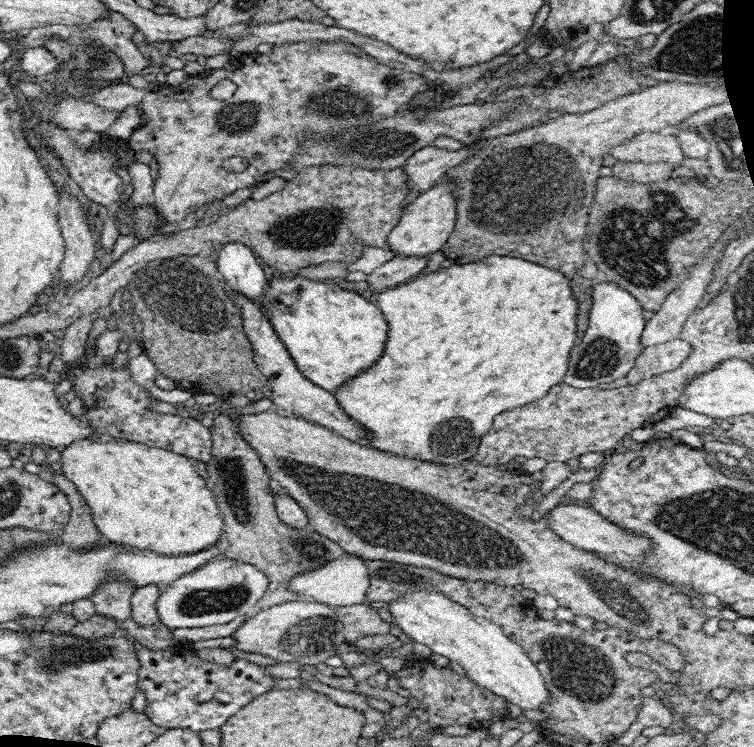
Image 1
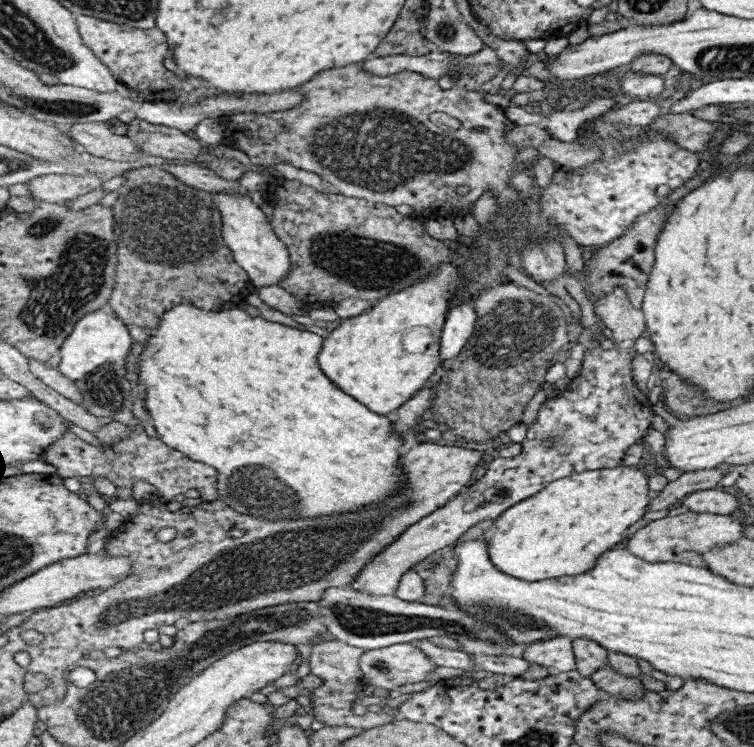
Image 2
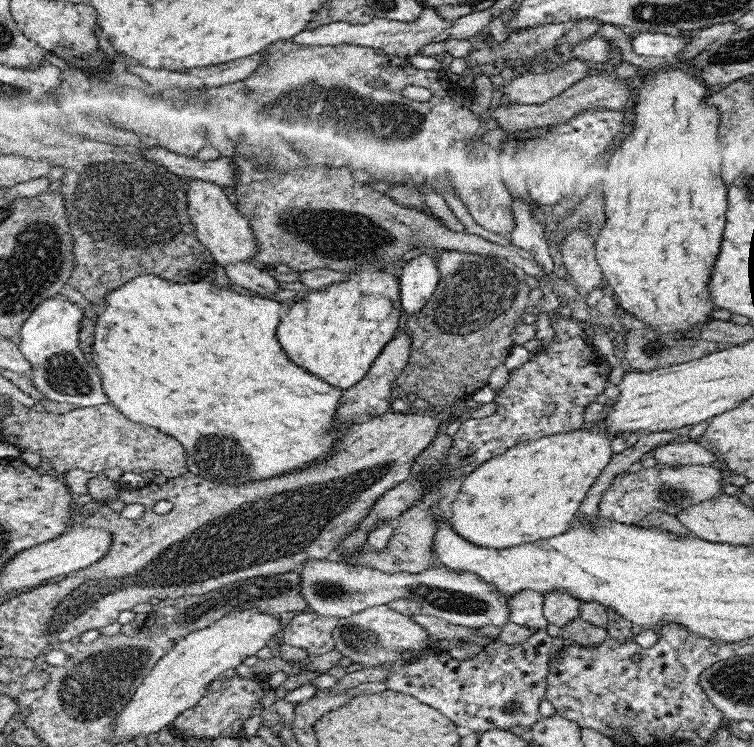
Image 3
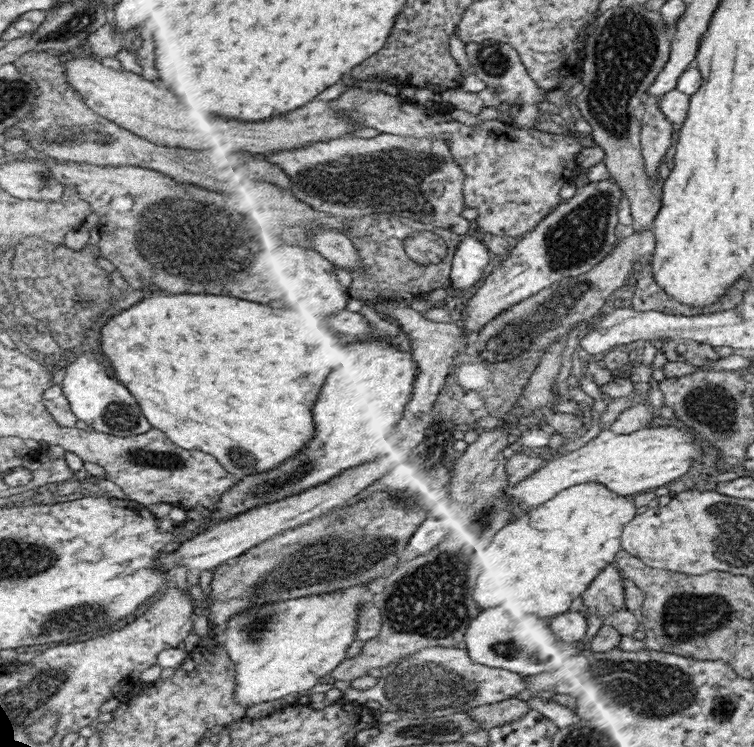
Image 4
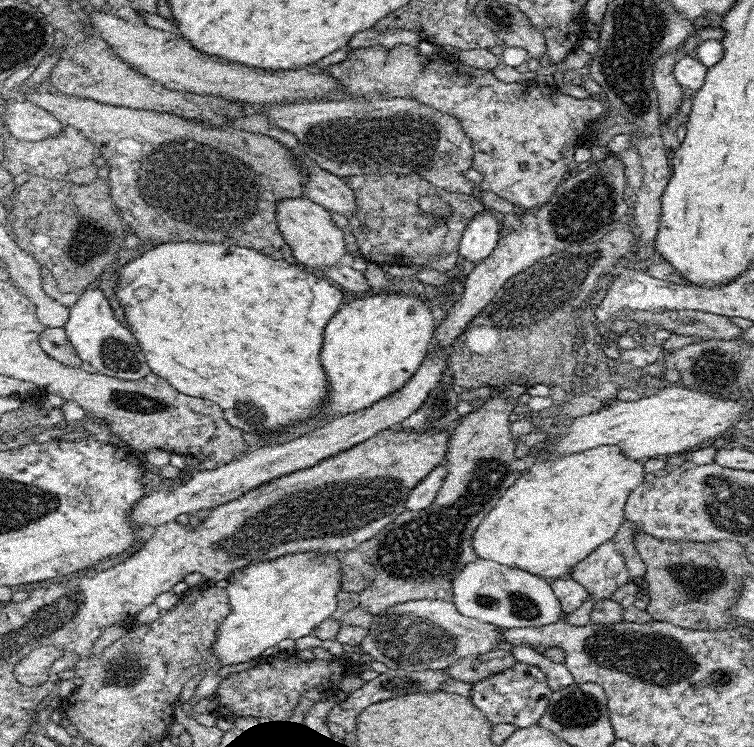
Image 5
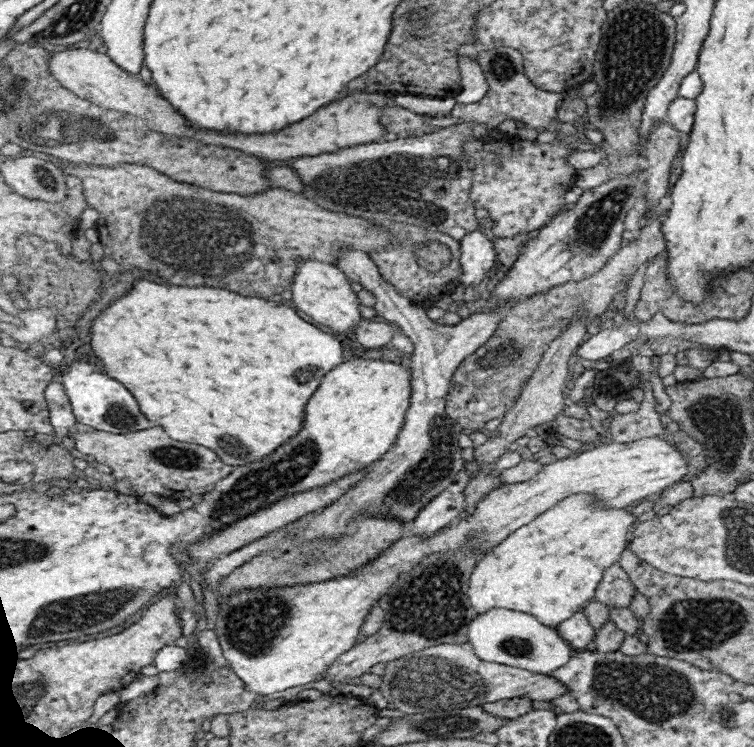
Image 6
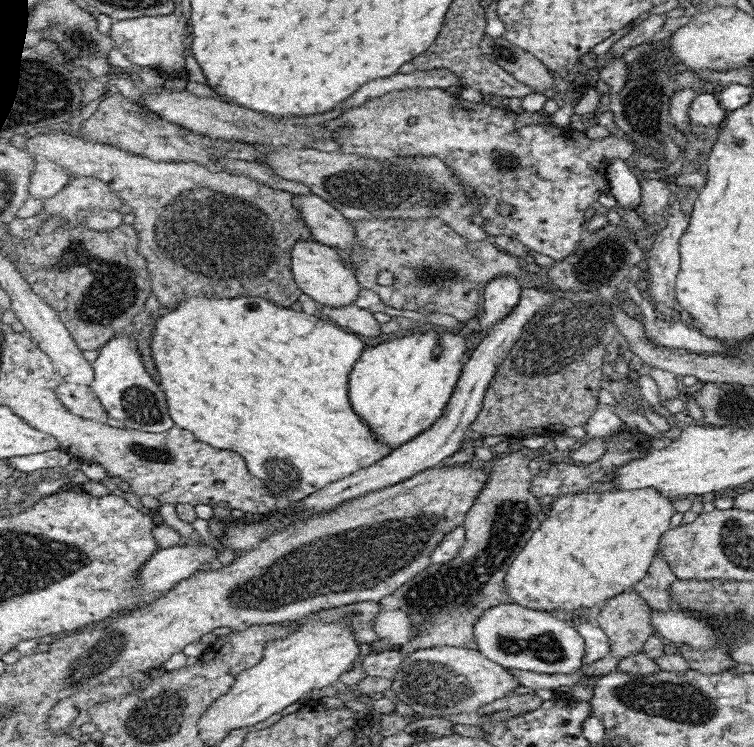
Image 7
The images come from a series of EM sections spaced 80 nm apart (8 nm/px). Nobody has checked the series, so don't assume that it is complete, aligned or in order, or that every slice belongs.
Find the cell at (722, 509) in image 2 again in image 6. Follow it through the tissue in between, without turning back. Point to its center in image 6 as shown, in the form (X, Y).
(753, 493)

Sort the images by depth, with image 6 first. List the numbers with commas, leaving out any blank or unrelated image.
6, 4, 5, 7, 1, 3, 2

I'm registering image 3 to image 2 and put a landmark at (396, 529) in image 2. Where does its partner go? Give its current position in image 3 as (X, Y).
(362, 497)

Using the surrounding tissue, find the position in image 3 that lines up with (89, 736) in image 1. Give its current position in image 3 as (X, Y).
(594, 732)

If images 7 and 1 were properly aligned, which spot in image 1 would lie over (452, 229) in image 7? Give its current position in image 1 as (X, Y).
(285, 185)

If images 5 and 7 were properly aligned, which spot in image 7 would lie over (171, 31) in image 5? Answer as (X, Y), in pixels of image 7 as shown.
(191, 84)

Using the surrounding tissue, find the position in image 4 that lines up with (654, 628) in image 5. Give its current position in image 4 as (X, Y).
(652, 659)

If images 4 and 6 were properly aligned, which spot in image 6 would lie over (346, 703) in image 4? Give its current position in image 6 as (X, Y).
(343, 698)

